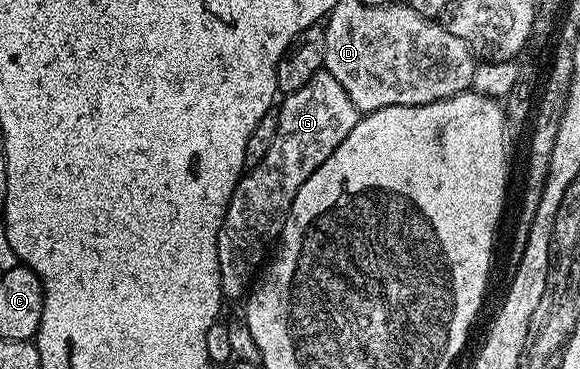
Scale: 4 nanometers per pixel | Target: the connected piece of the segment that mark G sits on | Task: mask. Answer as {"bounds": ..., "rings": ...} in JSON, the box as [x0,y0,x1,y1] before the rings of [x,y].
{"bounds":[218,69,362,300],"rings":[[[323,69],[316,71],[314,77],[310,77],[310,81],[302,85],[302,89],[289,91],[279,100],[276,111],[278,129],[274,133],[274,141],[270,141],[266,157],[262,157],[258,165],[247,168],[241,175],[230,197],[226,217],[218,229],[218,269],[220,288],[225,300],[236,299],[240,294],[241,298],[253,286],[258,272],[265,266],[270,248],[279,240],[286,225],[286,217],[290,213],[290,205],[294,205],[294,197],[298,197],[298,189],[302,189],[302,185],[306,185],[306,177],[310,177],[310,173],[314,173],[314,169],[318,169],[318,165],[322,165],[322,161],[326,161],[326,157],[330,157],[330,153],[334,153],[334,149],[338,149],[338,145],[342,145],[342,141],[350,137],[350,129],[354,129],[360,118],[362,112],[356,108],[354,101],[350,101],[346,89],[342,89],[342,85],[334,81],[332,74]]]}

